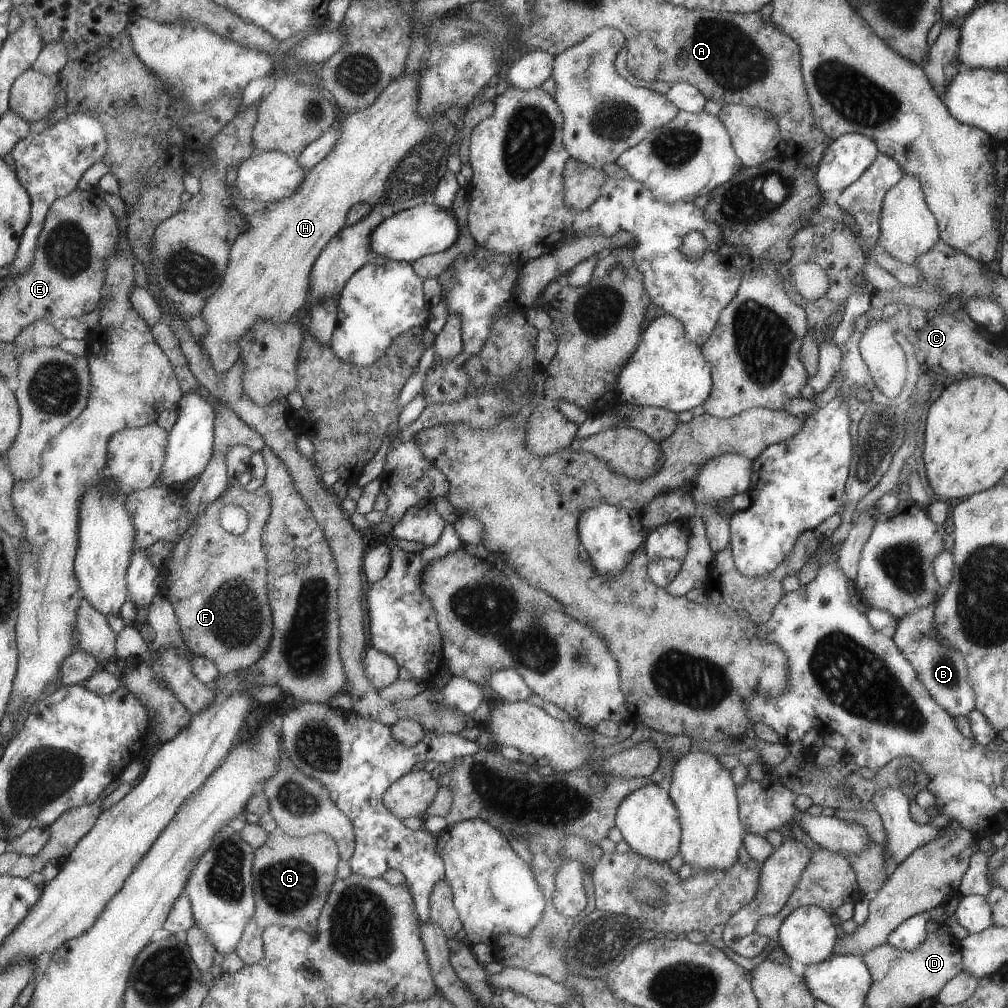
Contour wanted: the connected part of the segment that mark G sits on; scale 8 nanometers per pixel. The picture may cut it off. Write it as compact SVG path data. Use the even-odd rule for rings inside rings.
M274 833L269 834L266 842L254 849L254 912L243 927L242 936L234 948L235 954L245 965L253 965L263 956L262 932L270 925L307 934L315 932L323 903L337 879L336 868L341 860L337 856L337 847L331 836L325 833L304 837Z

